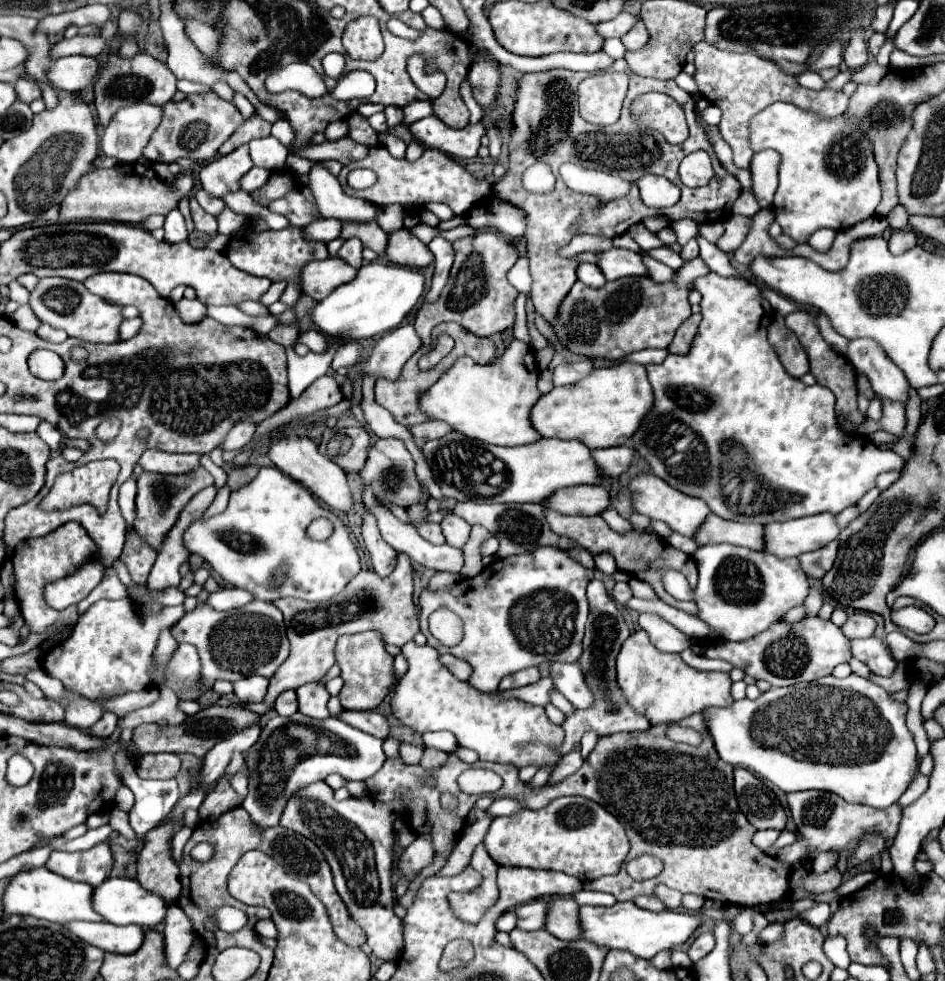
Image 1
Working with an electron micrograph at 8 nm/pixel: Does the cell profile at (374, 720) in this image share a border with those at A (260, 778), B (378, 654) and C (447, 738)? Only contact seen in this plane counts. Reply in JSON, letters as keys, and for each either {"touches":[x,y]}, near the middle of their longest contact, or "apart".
{"A":{"touches":[358,729]},"B":{"touches":[360,710]},"C":"apart"}

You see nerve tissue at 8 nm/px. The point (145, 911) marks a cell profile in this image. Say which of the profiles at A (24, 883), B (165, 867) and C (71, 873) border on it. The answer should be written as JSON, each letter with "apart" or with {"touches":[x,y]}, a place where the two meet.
{"A":{"touches":[92,905]},"B":{"touches":[150,891]},"C":{"touches":[101,882]}}

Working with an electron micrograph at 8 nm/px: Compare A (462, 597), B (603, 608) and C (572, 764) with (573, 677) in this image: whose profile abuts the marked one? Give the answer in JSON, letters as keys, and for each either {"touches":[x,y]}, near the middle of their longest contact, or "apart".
{"A":{"touches":[563,661]},"B":{"touches":[586,686]},"C":"apart"}

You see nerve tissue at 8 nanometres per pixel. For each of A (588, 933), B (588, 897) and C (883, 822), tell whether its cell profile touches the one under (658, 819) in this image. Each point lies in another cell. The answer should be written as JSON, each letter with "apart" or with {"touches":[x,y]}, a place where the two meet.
{"A":{"touches":[625,900]},"B":{"touches":[603,892]},"C":{"touches":[783,862]}}

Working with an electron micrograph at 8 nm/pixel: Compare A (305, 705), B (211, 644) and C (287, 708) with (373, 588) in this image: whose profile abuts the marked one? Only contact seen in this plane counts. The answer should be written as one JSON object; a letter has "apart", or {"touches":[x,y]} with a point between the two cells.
{"A":{"touches":[306,682]},"B":{"touches":[287,639]},"C":{"touches":[282,691]}}

